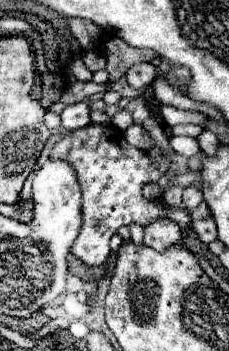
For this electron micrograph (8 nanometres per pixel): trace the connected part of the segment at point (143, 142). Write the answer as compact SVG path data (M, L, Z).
M130 125L130 127L124 131L124 135L126 135L126 141L128 141L132 147L136 147L136 149L150 149L150 147L154 145L154 141L150 139L150 135L148 135L140 125Z

